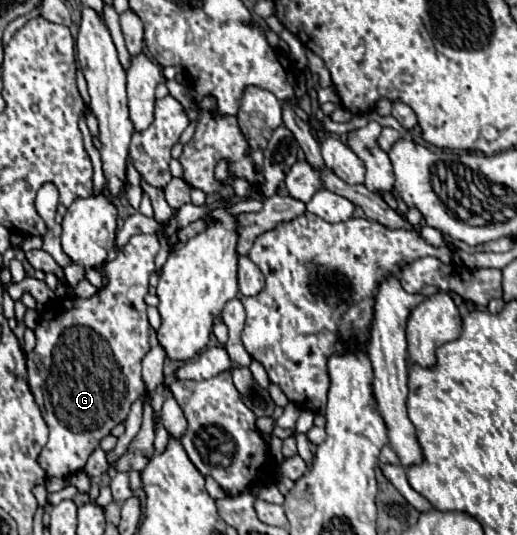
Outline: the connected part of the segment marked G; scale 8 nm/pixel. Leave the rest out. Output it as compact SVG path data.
M132 235L126 247L112 263L104 263L100 271L108 275L108 287L98 291L92 299L62 297L54 299L48 311L42 315L36 329L36 347L26 359L28 385L42 411L42 417L50 429L46 451L42 449L38 463L48 477L68 479L86 465L88 455L98 447L112 427L122 423L130 411L130 405L142 395L142 357L156 343L156 331L148 323L146 293L148 277L154 271L154 257L160 251L158 237Z

